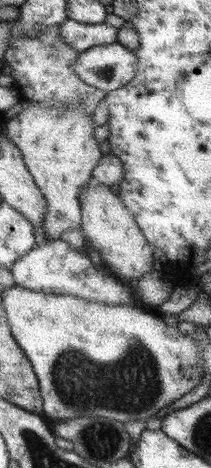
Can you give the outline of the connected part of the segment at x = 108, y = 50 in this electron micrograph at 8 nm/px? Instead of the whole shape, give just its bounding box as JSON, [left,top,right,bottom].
[72,42,137,93]

